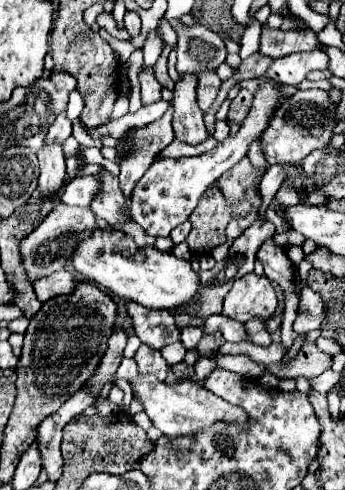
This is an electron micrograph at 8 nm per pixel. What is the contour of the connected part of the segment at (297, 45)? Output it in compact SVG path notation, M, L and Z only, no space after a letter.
M267 24L262 25L259 51L273 59L321 47L323 43L317 39L317 33L311 27L305 27L301 31L281 31L281 29L271 29Z

